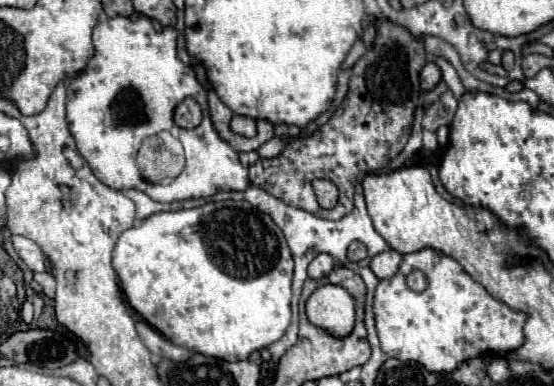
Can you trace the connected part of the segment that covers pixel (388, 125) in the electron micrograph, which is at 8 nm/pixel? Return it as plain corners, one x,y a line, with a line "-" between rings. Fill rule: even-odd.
377,21
377,37
373,49
369,49
353,67
349,81
349,93
329,123
325,123
315,135
299,137
285,145
285,151
273,159
259,159
249,167
249,179
253,185
269,191
273,197
301,207
321,219
341,219
353,209
355,183
365,175
381,171
393,161
405,147
413,111
419,99
419,71
427,57
419,39
413,39
409,31
389,21
-
313,179
329,179
339,189
339,201
331,211
321,211
315,193
311,189

